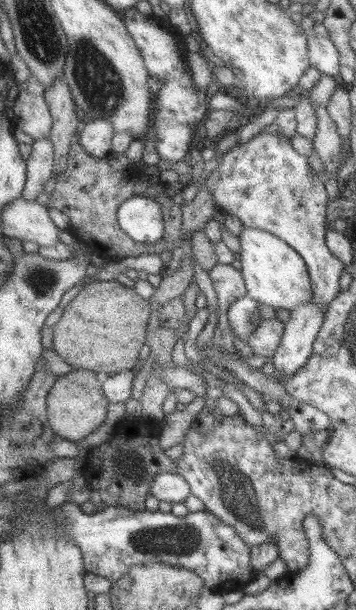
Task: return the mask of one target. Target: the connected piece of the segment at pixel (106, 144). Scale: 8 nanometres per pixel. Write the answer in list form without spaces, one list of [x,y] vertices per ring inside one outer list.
[[[105,119],[92,120],[80,125],[76,138],[86,153],[102,158],[111,155],[111,138],[114,133],[112,124]]]

